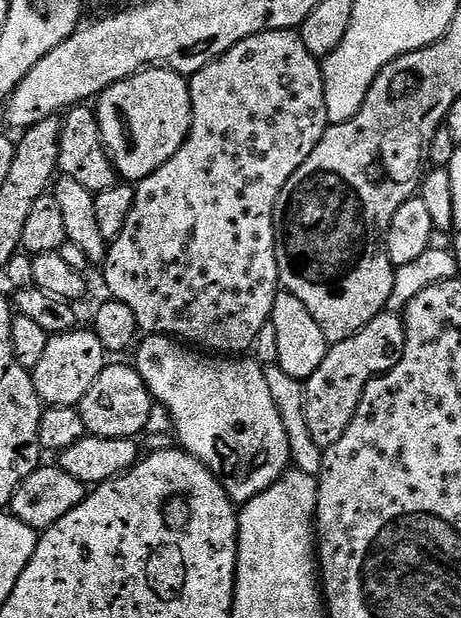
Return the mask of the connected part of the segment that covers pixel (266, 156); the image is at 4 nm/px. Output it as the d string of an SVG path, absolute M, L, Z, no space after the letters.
M275 29L269 33L259 33L247 37L230 51L226 51L216 61L211 61L202 71L191 74L188 90L192 100L192 126L182 147L158 171L154 171L136 186L134 207L122 235L108 246L108 256L102 262L104 285L109 289L111 300L126 303L134 311L137 330L144 335L163 335L175 337L192 347L211 351L216 355L244 355L255 346L259 332L272 319L272 308L278 290L281 288L278 259L276 258L276 224L274 207L282 187L290 183L290 175L310 159L314 147L328 130L328 112L326 111L326 91L324 90L324 71L321 62L302 43L299 32L290 29Z

